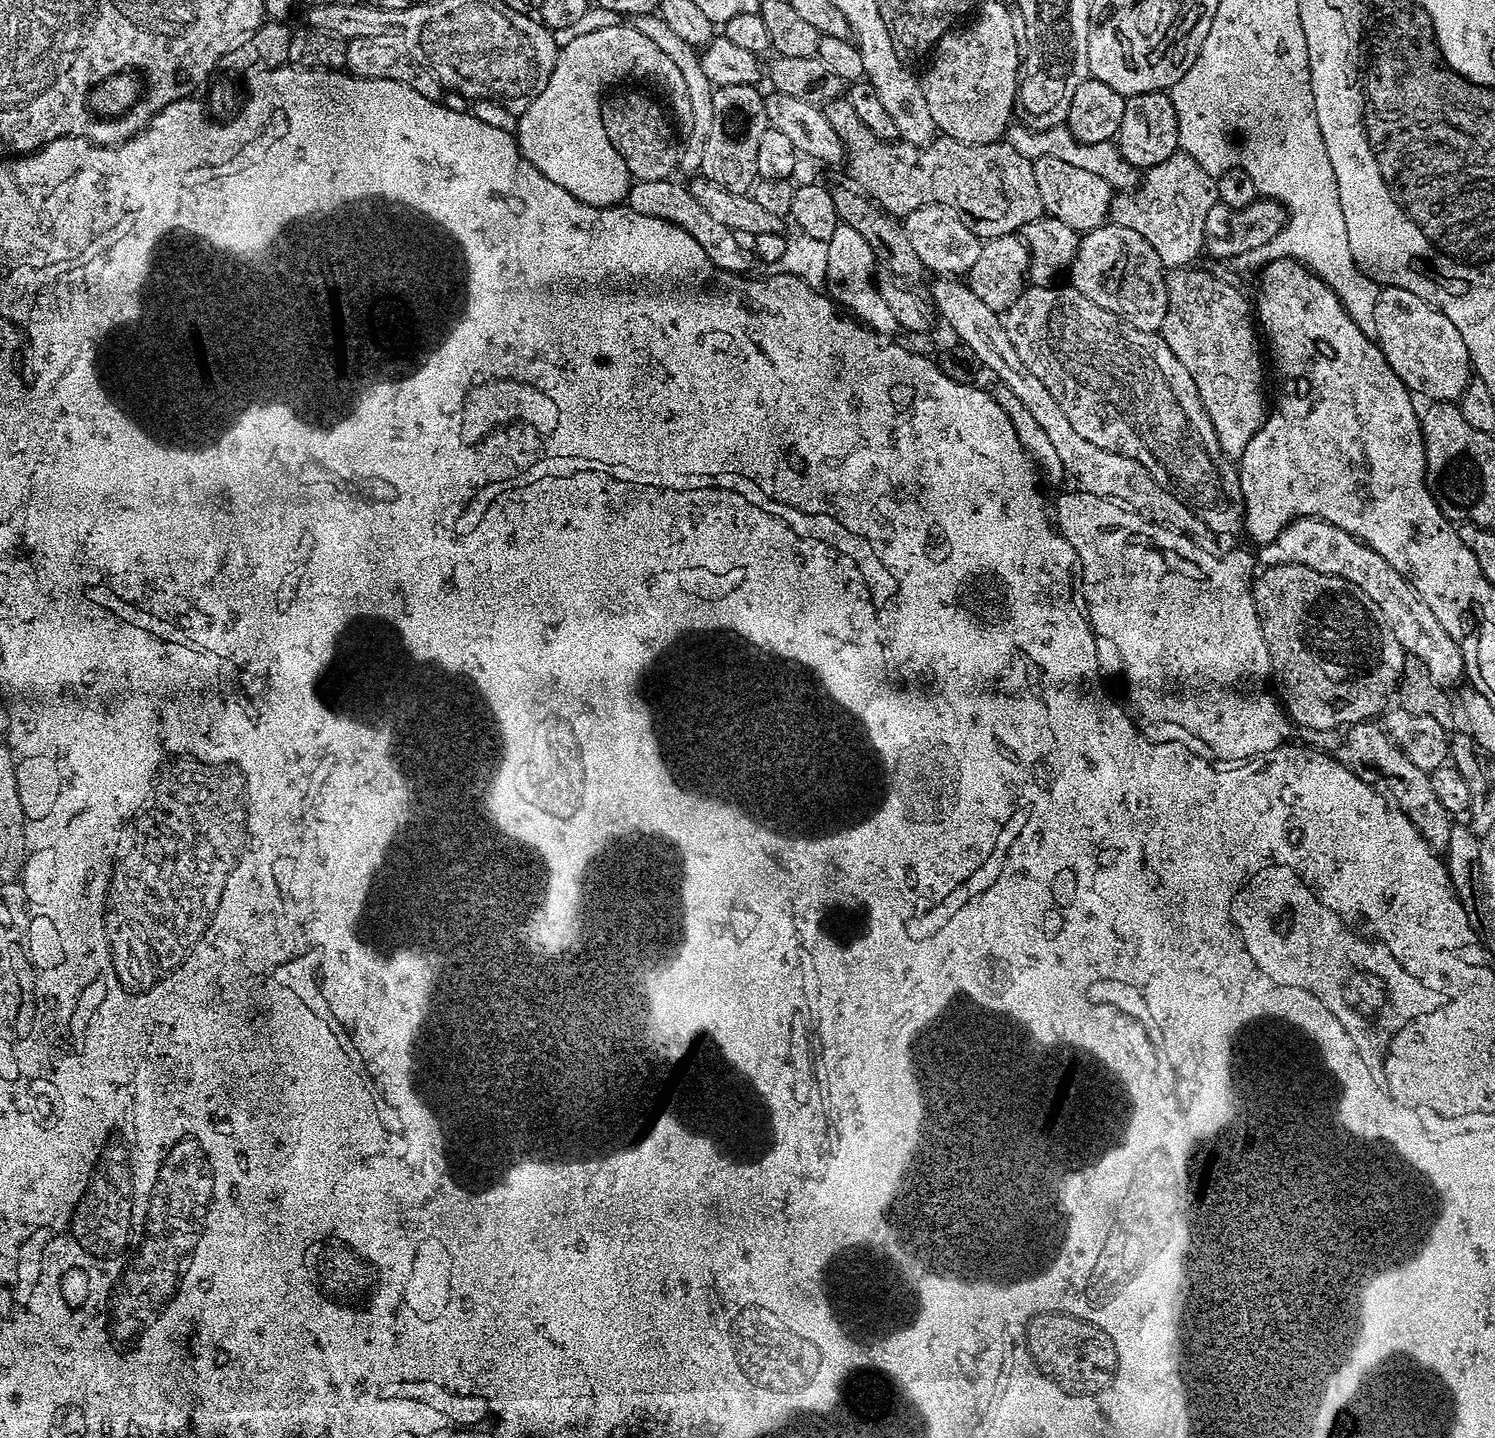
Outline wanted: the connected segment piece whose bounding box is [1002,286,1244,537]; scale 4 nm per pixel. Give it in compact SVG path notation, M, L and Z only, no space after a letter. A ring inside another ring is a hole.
M1071 286L1060 287L1025 287L1023 294L1018 298L1018 302L1014 302L1014 306L1010 306L1007 312L1003 313L1002 319L1006 334L1014 345L1014 350L1018 350L1018 358L1022 358L1022 362L1026 362L1026 370L1030 370L1030 374L1036 375L1042 386L1046 386L1046 390L1053 395L1066 418L1069 418L1070 426L1073 426L1082 438L1094 442L1094 446L1111 450L1123 456L1129 456L1136 462L1142 462L1142 466L1146 466L1148 473L1166 490L1170 490L1170 494L1174 494L1184 504L1188 505L1189 510L1195 512L1198 518L1202 518L1202 522L1206 522L1208 529L1217 537L1228 536L1231 532L1236 531L1239 533L1244 522L1244 499L1240 489L1240 473L1235 463L1226 462L1224 451L1220 449L1220 439L1214 430L1214 422L1210 422L1208 411L1200 410L1200 404L1196 401L1195 388L1193 388L1184 368L1180 367L1176 359L1173 359L1172 354L1168 352L1168 348L1164 347L1160 340L1149 339L1149 336L1144 336L1141 330L1130 326L1124 320L1119 320L1114 314L1102 310L1102 306L1094 306L1094 302L1090 302L1090 298L1083 296L1077 288Z

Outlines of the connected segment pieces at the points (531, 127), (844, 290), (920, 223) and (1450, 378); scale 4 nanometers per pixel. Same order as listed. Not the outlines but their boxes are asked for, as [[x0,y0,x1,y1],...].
[[514,22,688,208],[825,223,899,335],[902,204,982,277],[1374,286,1474,401]]

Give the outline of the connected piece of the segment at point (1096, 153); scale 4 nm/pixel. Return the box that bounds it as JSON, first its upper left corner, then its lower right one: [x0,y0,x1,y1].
[1006,123,1142,190]

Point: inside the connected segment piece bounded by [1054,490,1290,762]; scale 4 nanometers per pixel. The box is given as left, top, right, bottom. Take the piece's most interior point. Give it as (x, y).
(1184, 622)

